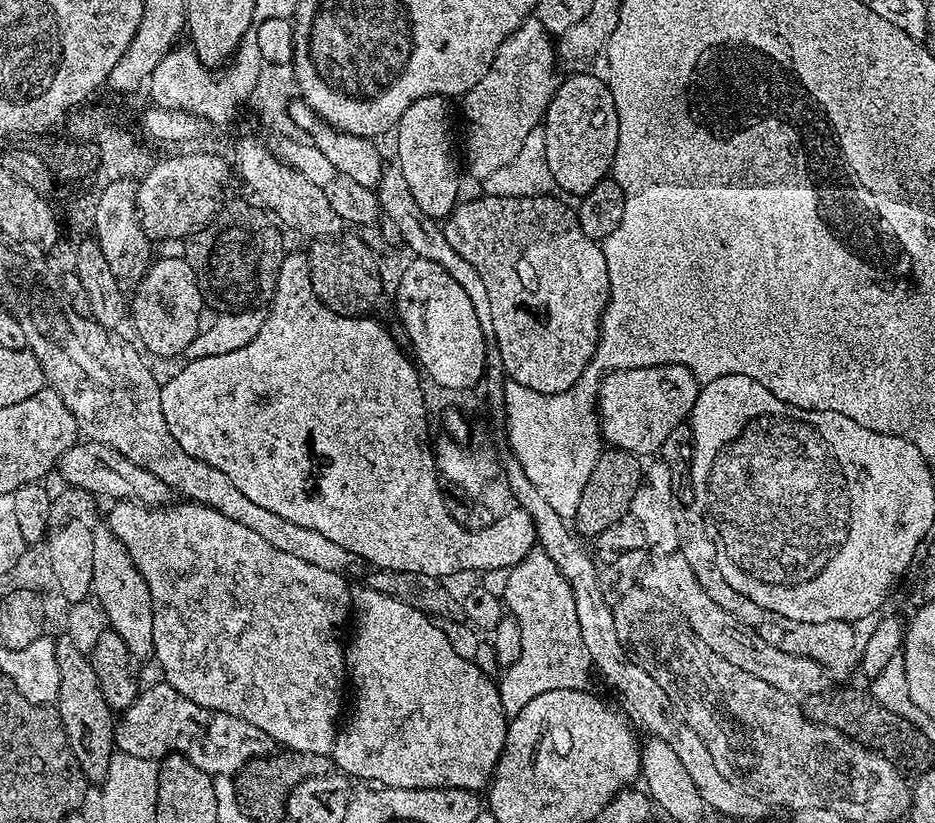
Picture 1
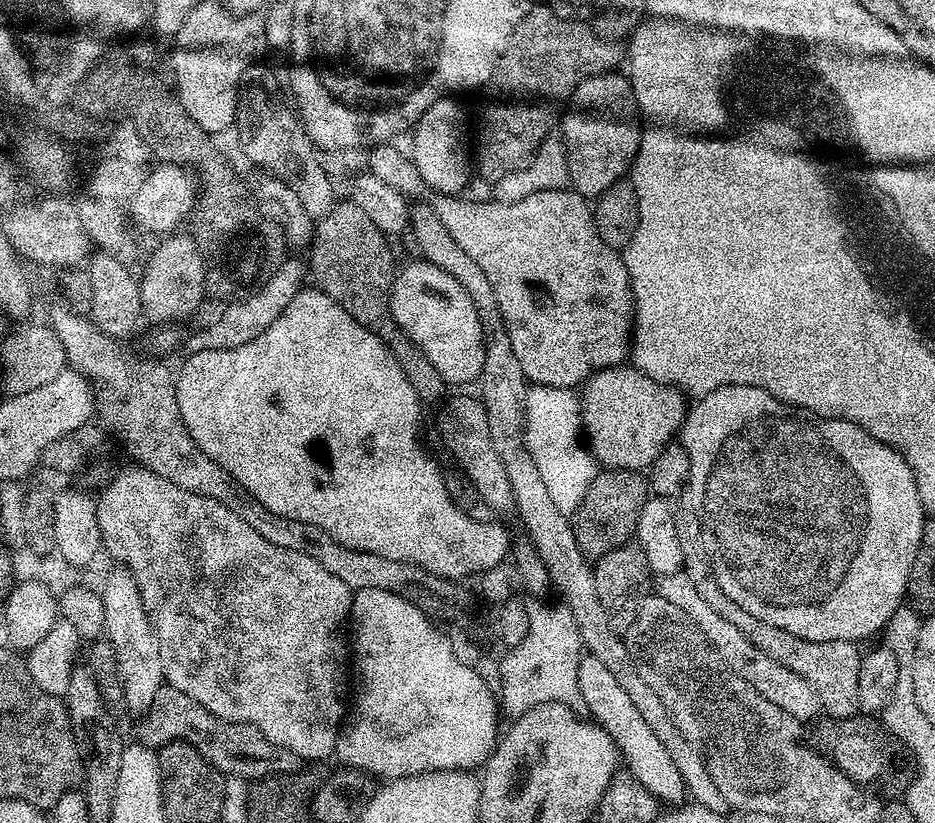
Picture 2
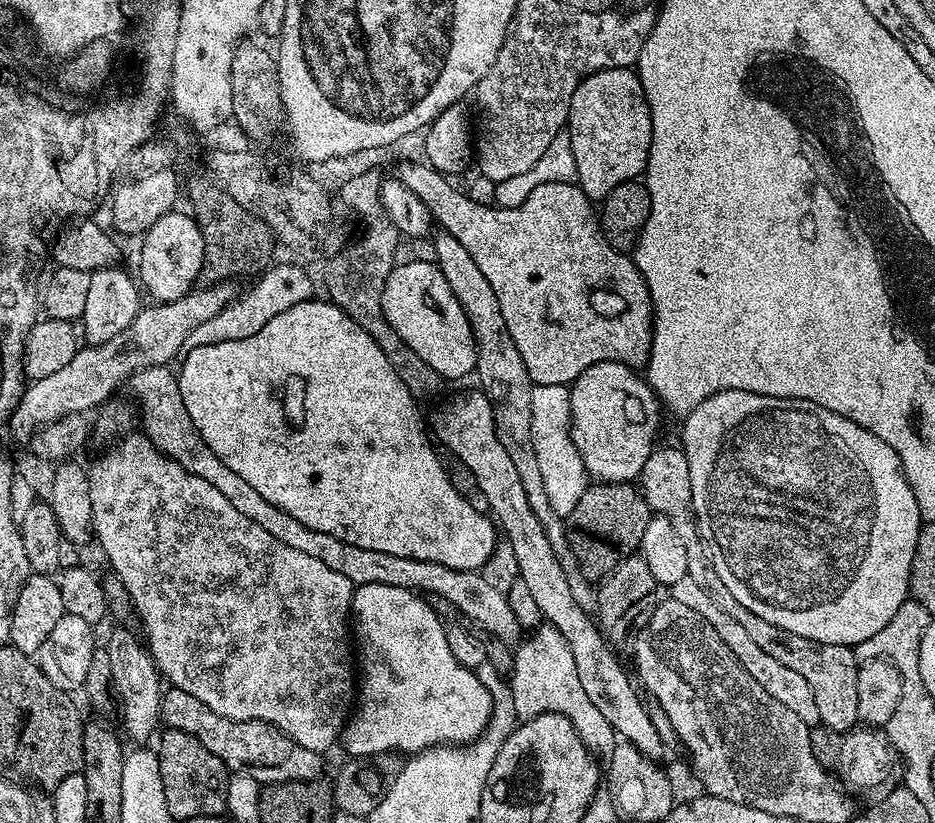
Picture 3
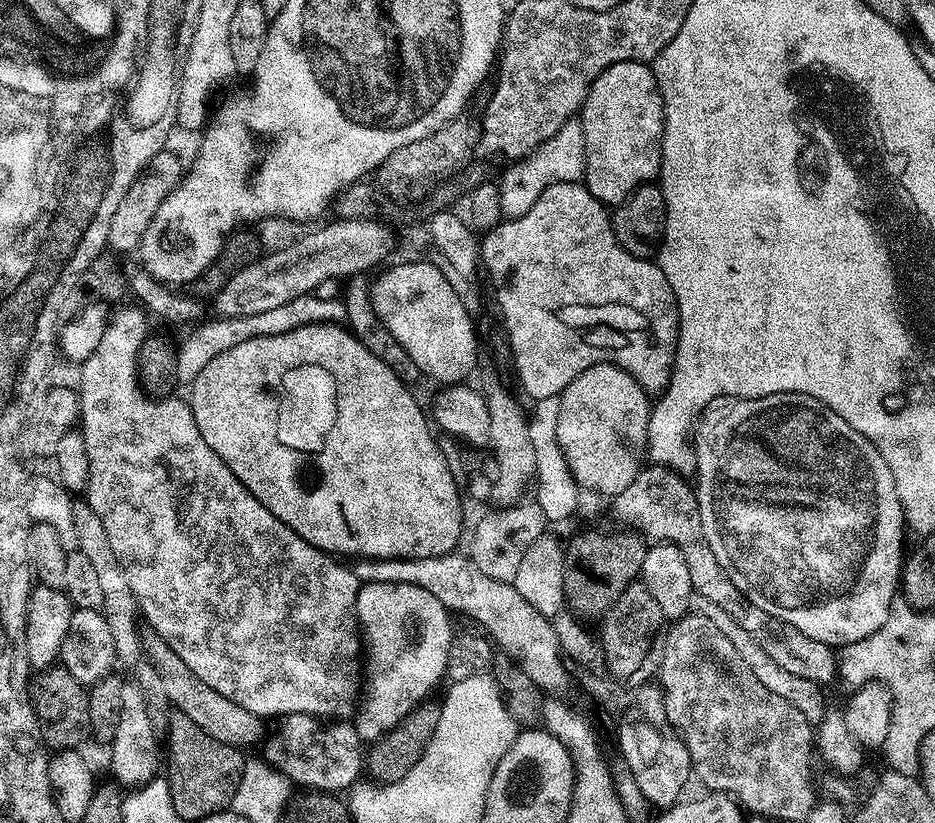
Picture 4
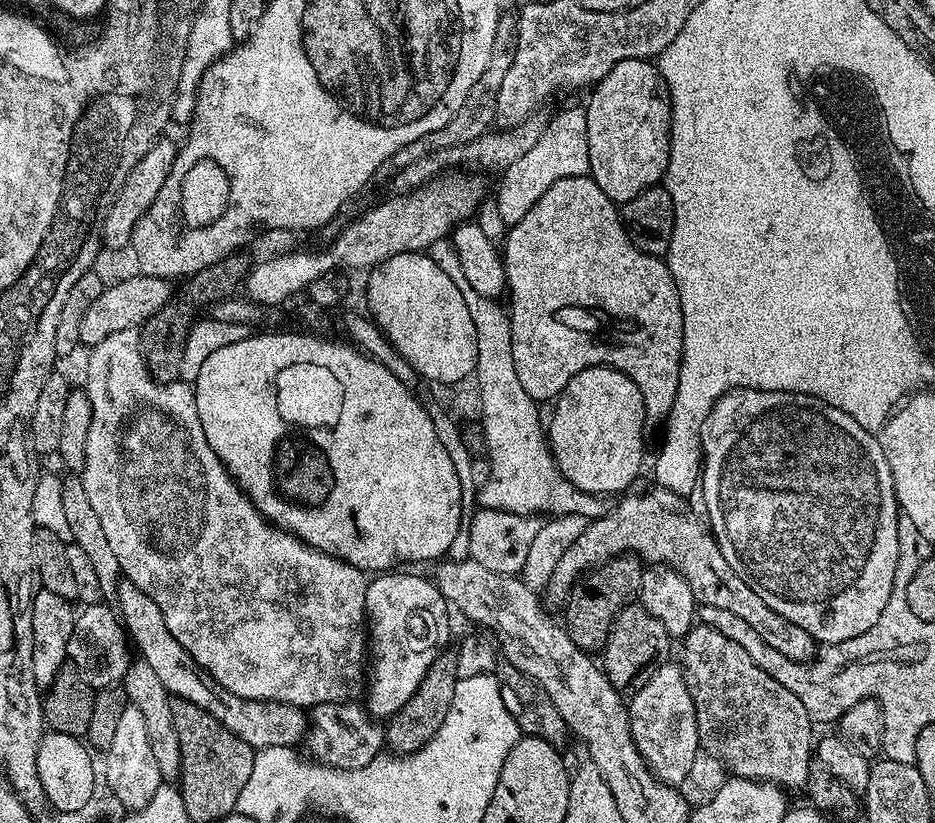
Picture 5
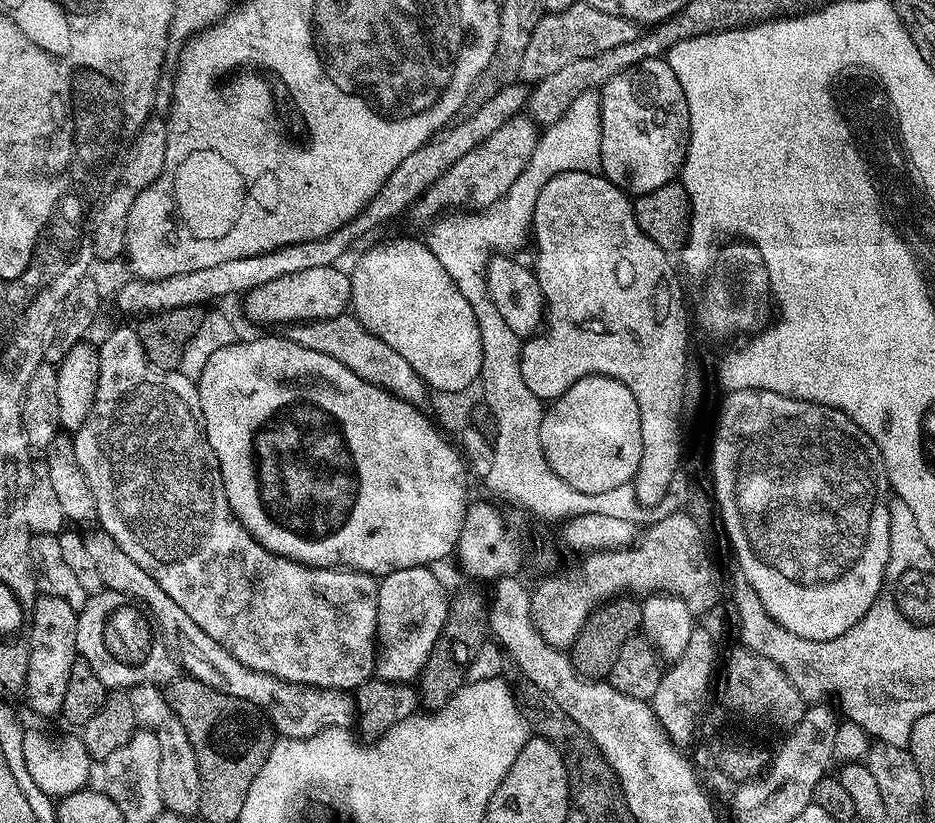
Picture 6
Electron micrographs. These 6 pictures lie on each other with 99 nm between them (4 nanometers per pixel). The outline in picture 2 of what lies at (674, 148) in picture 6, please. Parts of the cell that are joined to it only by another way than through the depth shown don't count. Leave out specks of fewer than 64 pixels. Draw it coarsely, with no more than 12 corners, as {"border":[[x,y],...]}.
{"border":[[627,75],[587,76],[562,116],[568,178],[629,175],[642,121]]}

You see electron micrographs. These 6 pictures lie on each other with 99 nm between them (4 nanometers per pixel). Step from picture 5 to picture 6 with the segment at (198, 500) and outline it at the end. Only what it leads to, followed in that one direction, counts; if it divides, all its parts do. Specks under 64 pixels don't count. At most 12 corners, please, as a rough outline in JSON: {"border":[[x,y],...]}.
{"border":[[136,328],[74,434],[102,531],[242,666],[357,690],[377,577],[266,550]]}

